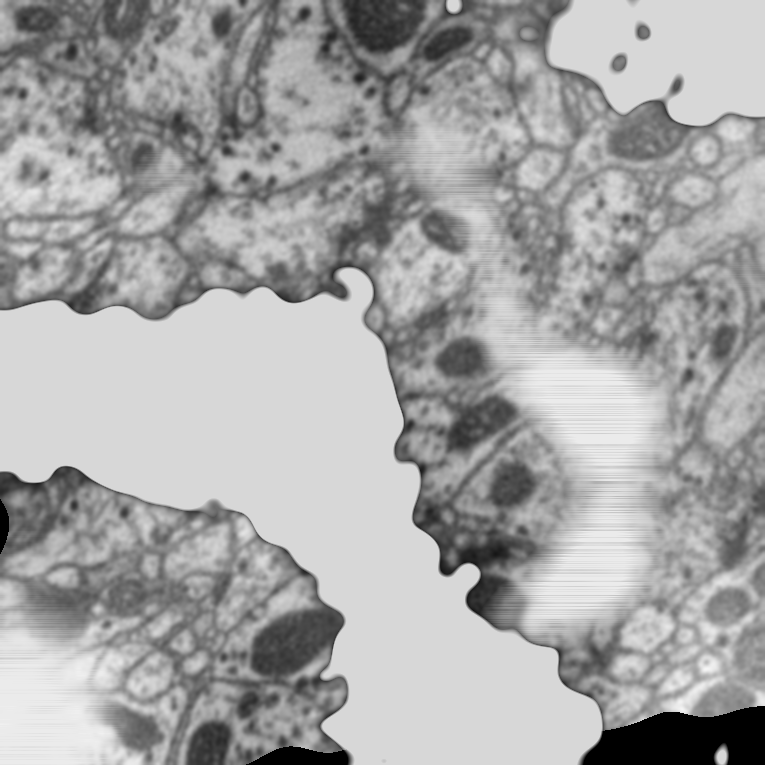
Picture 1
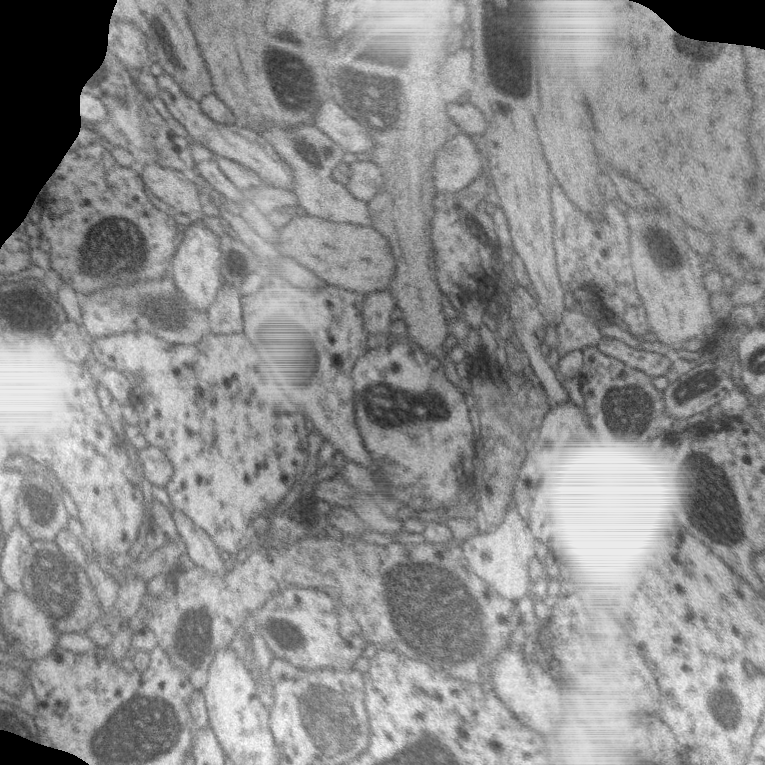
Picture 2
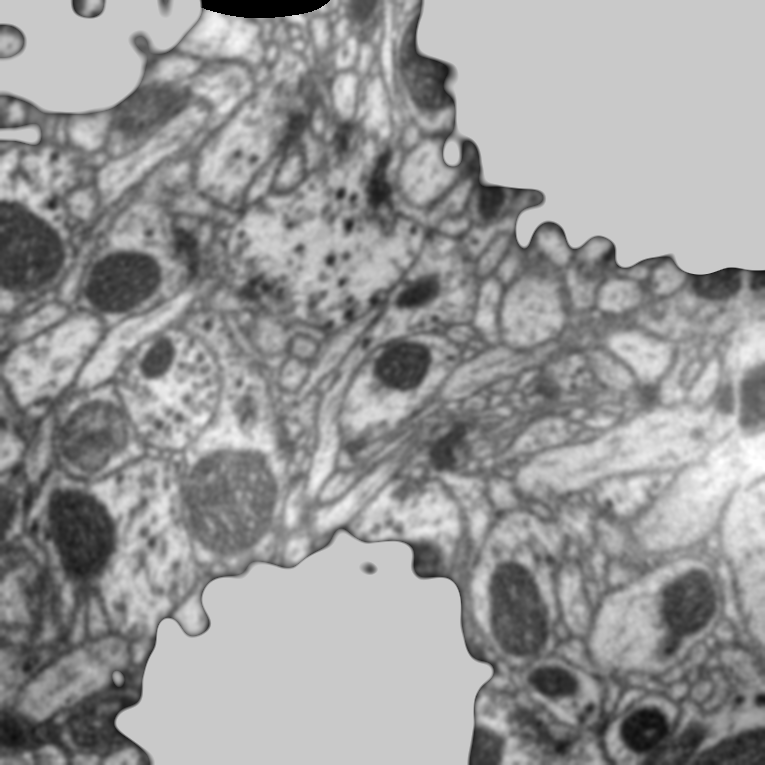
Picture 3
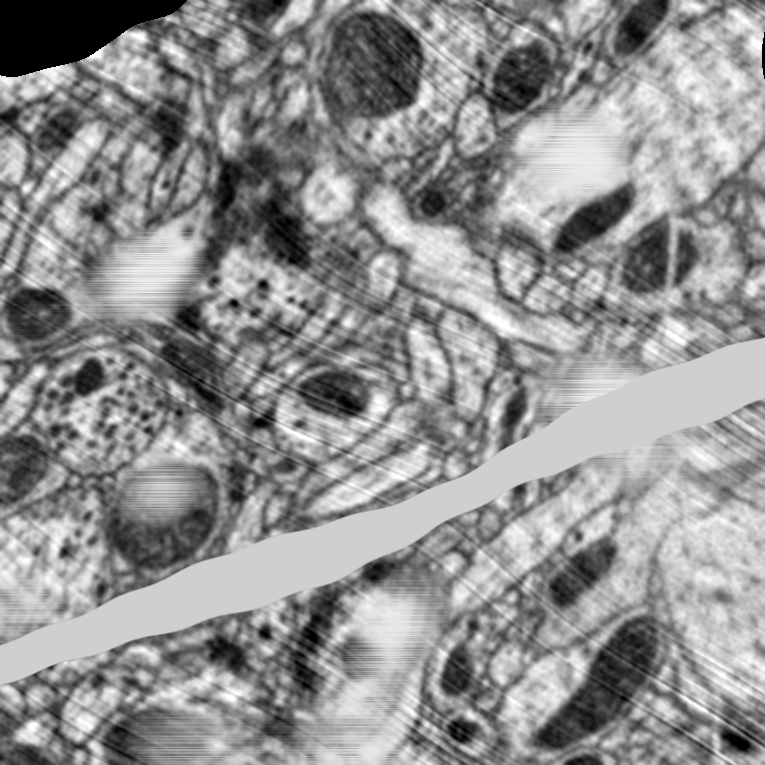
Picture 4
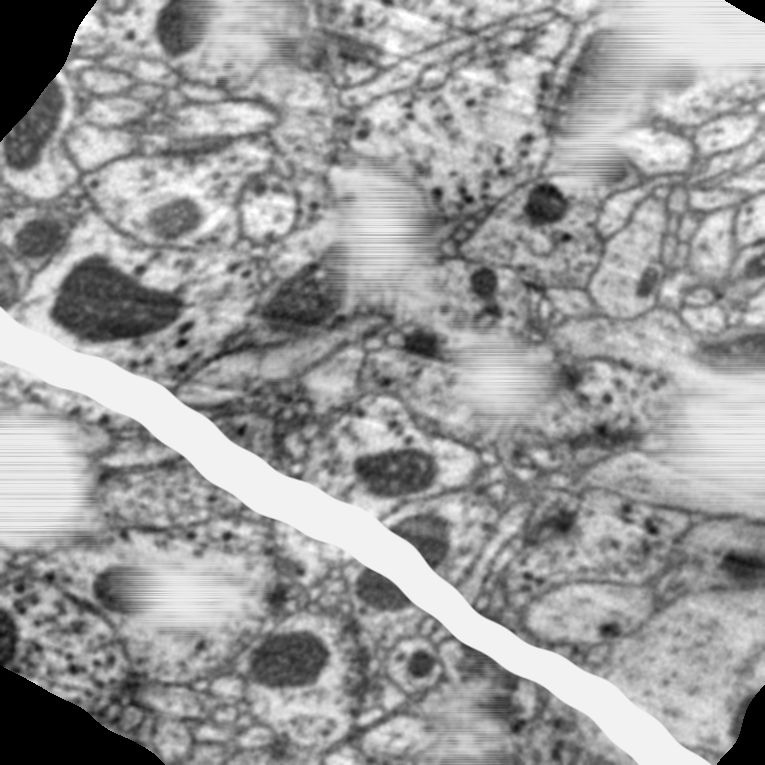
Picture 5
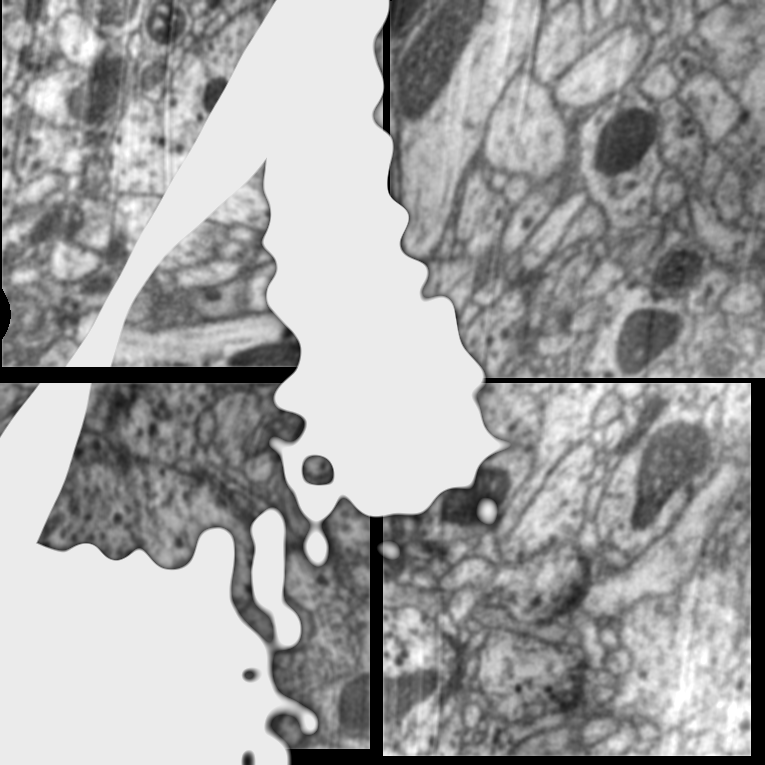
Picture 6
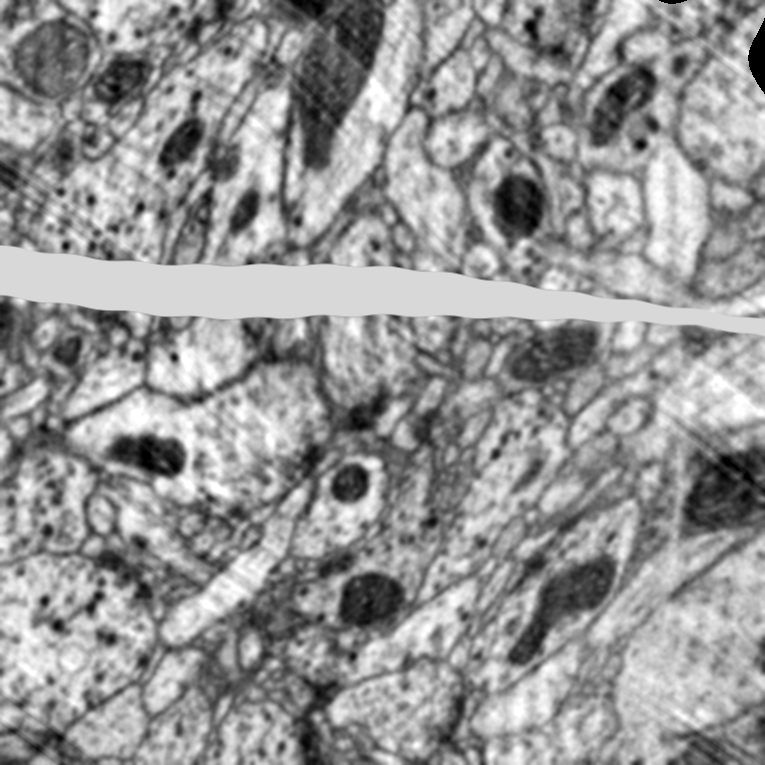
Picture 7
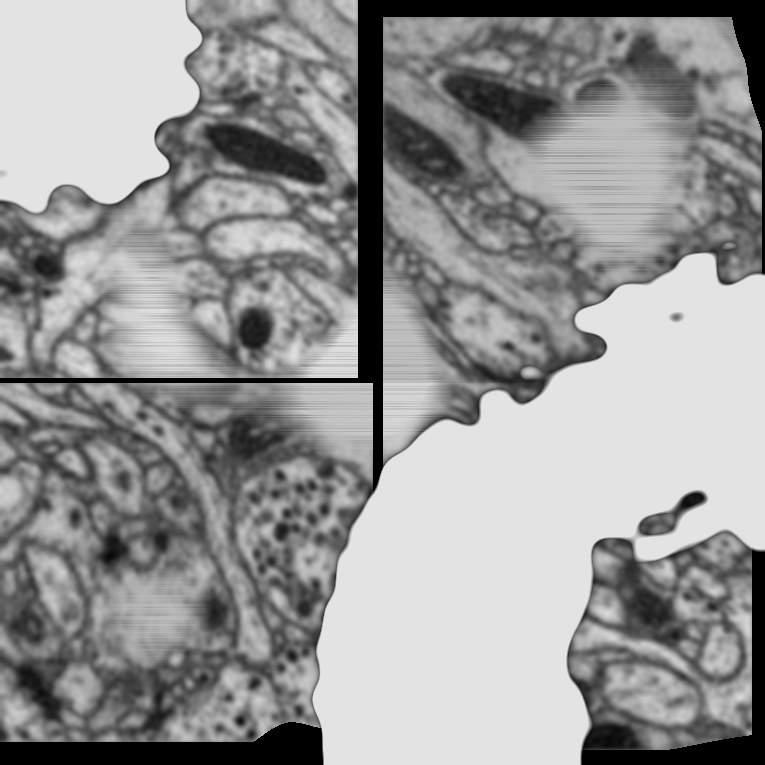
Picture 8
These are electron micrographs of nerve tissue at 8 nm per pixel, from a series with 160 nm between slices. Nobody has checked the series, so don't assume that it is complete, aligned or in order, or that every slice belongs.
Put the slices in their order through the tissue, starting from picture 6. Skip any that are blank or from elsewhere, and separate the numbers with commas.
6, 7, 1, 5, 2, 3, 4, 8

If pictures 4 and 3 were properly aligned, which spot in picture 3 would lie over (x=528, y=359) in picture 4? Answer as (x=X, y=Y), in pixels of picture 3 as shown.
(x=590, y=356)

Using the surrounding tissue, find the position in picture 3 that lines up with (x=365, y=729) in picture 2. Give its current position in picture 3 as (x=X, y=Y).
(x=108, y=464)

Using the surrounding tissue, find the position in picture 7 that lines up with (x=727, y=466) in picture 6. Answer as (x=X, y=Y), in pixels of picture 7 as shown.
(x=610, y=606)

